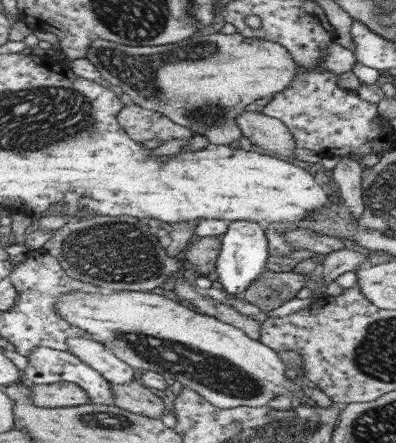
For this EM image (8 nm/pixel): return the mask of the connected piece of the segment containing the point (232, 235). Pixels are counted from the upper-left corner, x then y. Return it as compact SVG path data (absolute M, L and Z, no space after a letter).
M237 220L230 223L230 229L223 234L223 250L217 263L218 281L222 290L242 297L245 291L262 274L270 273L269 240L265 224L258 221Z

